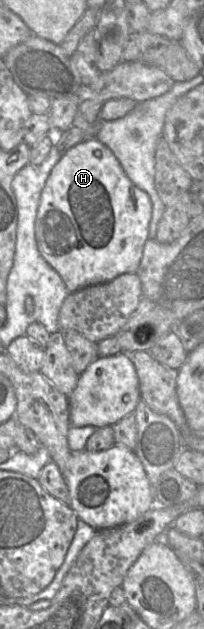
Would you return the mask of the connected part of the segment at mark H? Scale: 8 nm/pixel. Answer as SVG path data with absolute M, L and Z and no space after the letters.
M86 138L70 148L52 169L42 190L40 205L35 222L35 239L38 250L46 262L61 276L69 293L73 293L89 285L112 281L125 273L136 273L140 265L144 245L148 238L149 225L152 218L152 202L149 195L138 188L127 176L114 153L96 138Z

